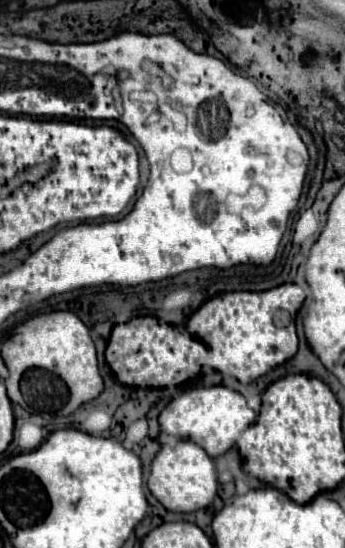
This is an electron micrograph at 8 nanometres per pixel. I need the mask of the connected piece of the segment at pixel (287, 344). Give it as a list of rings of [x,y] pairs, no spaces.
[[[284,283],[268,291],[232,291],[208,299],[190,319],[188,333],[206,345],[212,355],[212,363],[220,373],[226,373],[240,383],[250,383],[266,375],[276,365],[292,359],[298,351],[298,335],[294,319],[286,327],[276,327],[274,313],[286,311],[296,315],[304,301],[302,287],[294,283]]]

